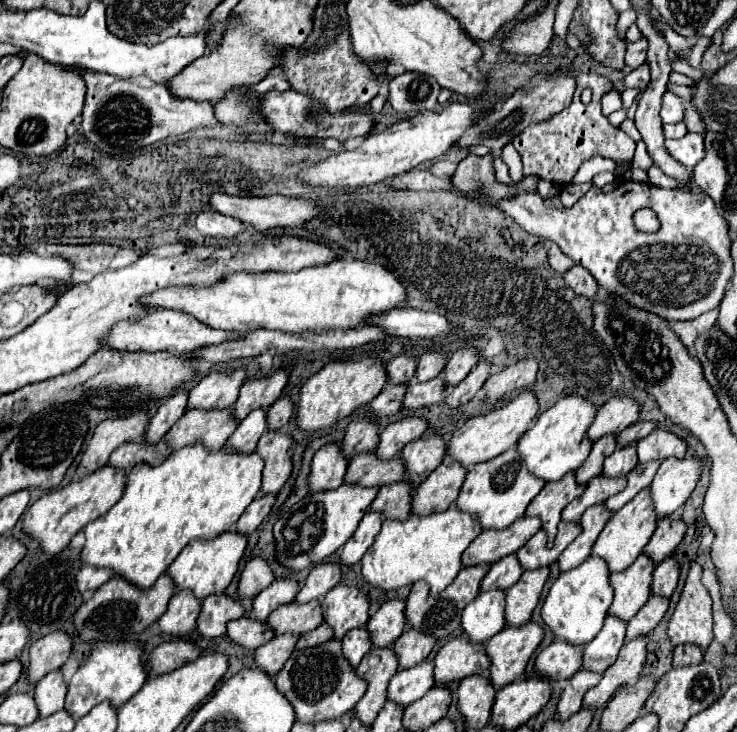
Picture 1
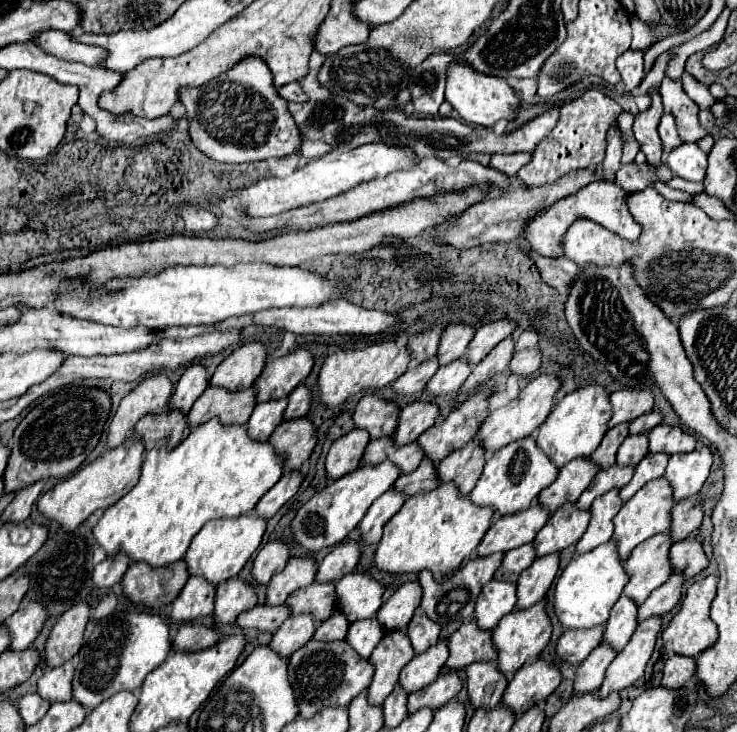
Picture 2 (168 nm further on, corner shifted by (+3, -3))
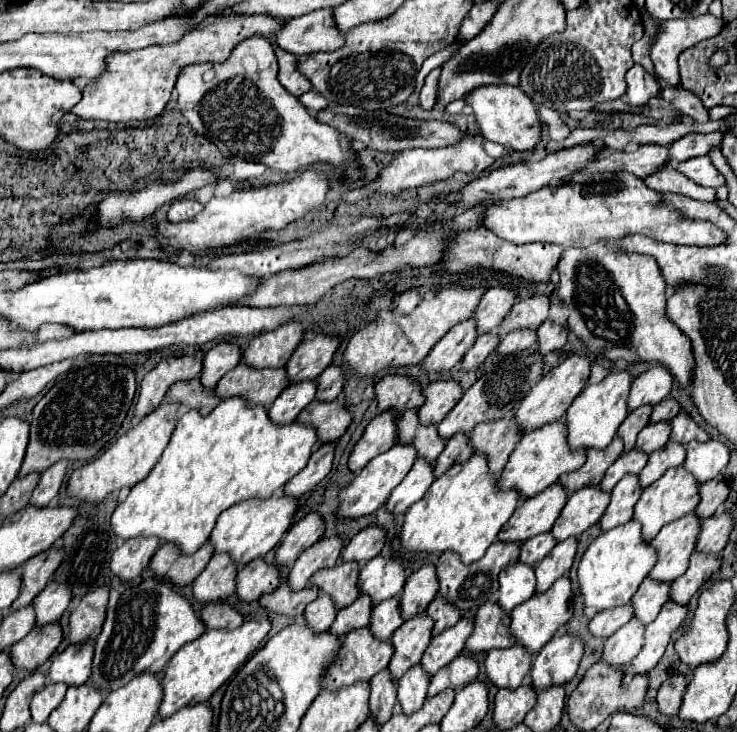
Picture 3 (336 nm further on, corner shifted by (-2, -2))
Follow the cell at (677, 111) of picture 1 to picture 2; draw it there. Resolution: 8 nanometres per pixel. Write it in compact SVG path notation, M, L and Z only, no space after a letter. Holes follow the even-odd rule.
M665 113L661 117L661 123L659 123L659 137L663 141L663 151L669 153L673 147L681 145L681 139L677 137L677 129L675 129L675 119L671 113Z

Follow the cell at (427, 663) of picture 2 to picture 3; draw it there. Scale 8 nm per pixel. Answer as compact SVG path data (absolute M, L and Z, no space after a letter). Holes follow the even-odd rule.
M462 618L456 626L450 626L438 636L434 636L420 662L426 668L426 672L436 674L440 668L450 664L456 656L460 656L466 638L472 634L472 630L474 630L474 618Z

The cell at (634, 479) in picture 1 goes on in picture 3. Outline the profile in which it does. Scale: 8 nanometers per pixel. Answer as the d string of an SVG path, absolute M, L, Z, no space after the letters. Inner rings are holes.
M668 442L664 448L650 454L646 468L640 472L642 486L650 486L656 482L668 468L680 466L686 460L686 448L680 442Z

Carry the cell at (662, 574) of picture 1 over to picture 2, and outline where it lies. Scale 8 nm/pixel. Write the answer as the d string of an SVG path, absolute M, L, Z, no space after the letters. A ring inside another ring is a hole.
M695 537L673 543L669 559L673 565L673 573L681 573L685 579L697 575L701 569L707 567L707 557L703 553L701 543Z

